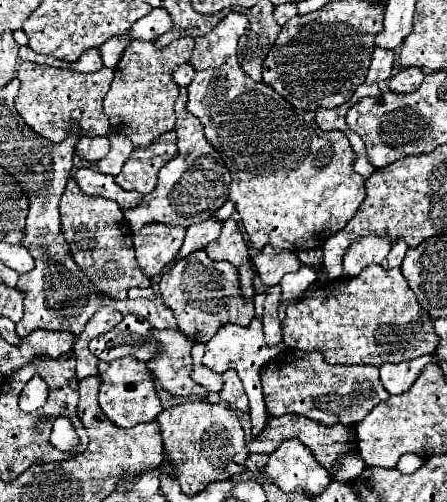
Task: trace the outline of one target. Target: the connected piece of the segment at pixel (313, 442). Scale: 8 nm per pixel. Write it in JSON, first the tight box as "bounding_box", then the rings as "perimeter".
{"bounding_box":[250,414,356,476],"perimeter":[[[290,414],[290,416],[278,416],[278,418],[268,416],[264,430],[262,430],[258,436],[254,436],[254,438],[250,440],[250,452],[270,454],[270,452],[274,452],[274,450],[280,446],[280,442],[282,442],[284,438],[298,438],[302,444],[306,444],[306,446],[312,450],[312,454],[316,456],[316,460],[330,472],[330,476],[334,474],[332,468],[334,468],[336,458],[338,458],[342,452],[348,452],[348,450],[354,450],[354,448],[356,448],[356,438],[352,436],[352,430],[350,430],[350,428],[346,428],[346,426],[342,426],[342,424],[322,426],[322,424],[316,424],[314,420],[306,420],[304,416]]]}

